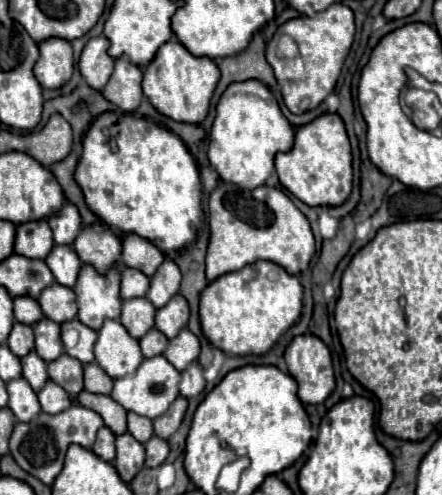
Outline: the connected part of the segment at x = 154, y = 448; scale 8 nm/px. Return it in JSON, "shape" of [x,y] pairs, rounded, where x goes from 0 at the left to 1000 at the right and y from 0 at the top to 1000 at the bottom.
{"shape":[[[346,881],[342,889],[328,893],[328,909],[333,909],[333,929],[328,929],[328,941],[337,945],[351,945],[360,937],[373,933],[378,917],[382,917],[382,901],[373,889],[364,889],[360,881]]]}

